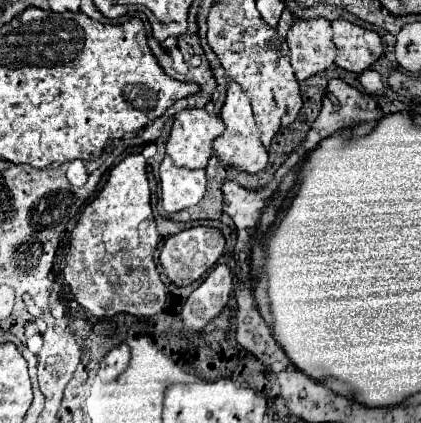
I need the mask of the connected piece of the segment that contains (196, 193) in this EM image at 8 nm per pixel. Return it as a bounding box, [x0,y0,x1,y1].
[159,157,207,213]

